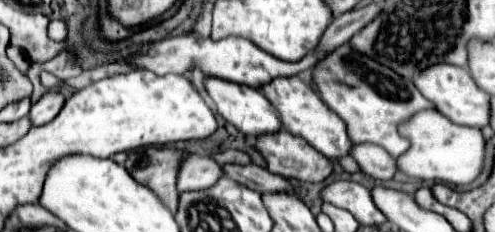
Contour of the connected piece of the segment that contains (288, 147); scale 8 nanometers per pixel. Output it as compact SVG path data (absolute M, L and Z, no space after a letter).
M284 129L258 137L256 143L254 143L254 149L266 159L270 173L282 175L286 179L318 183L318 181L324 181L332 173L332 163L326 157L322 157L322 153L314 151L312 145L306 143L302 137L296 137L296 135L292 135L292 133L284 131Z

